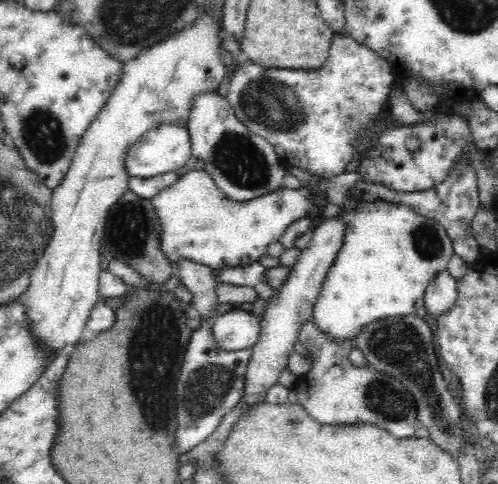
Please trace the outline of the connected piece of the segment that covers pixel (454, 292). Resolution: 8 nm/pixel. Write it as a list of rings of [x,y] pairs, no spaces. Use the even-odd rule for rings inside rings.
[[[447,270],[439,272],[426,290],[423,306],[434,318],[445,315],[455,307],[458,298],[458,279]]]

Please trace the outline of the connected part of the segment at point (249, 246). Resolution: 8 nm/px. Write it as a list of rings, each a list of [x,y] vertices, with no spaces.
[[[206,170],[182,175],[174,184],[151,198],[162,232],[158,250],[176,268],[180,261],[190,260],[208,268],[242,268],[267,254],[266,248],[276,242],[300,218],[313,208],[314,194],[306,188],[272,192],[268,196],[237,203],[224,197]]]

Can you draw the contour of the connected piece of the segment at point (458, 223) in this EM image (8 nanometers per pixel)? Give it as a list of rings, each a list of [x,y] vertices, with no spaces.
[[[466,157],[460,158],[461,160],[453,166],[449,178],[446,178],[442,184],[436,184],[434,188],[424,192],[416,192],[414,194],[395,192],[378,184],[369,184],[361,180],[349,191],[349,194],[362,195],[366,201],[397,201],[400,204],[410,206],[414,212],[422,215],[422,217],[426,217],[426,219],[438,221],[452,239],[455,253],[461,256],[467,263],[473,264],[479,259],[481,250],[472,232],[474,216],[476,216],[476,212],[482,206],[480,187],[478,187],[478,175],[476,175],[474,167],[470,165],[470,161]]]

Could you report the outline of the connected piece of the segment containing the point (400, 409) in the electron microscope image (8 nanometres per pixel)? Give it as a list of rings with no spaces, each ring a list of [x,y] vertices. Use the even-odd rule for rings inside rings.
[[[308,319],[299,332],[299,342],[313,354],[312,366],[294,384],[298,403],[319,424],[370,424],[386,430],[397,439],[414,437],[419,426],[415,398],[397,379],[363,364],[356,366],[348,358],[355,341],[332,341]]]

